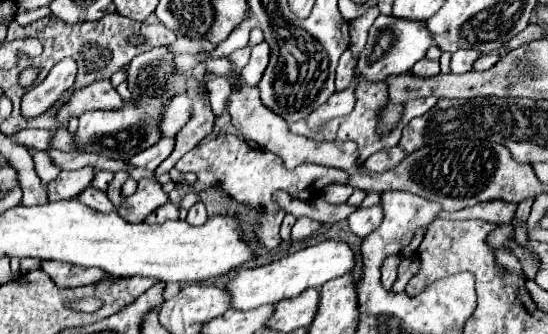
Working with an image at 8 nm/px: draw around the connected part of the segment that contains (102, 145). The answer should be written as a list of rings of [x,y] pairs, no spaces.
[[[166,45],[152,47],[152,49],[136,55],[130,61],[126,83],[132,93],[134,105],[124,103],[124,107],[116,109],[116,111],[88,111],[80,117],[80,127],[78,127],[76,137],[70,135],[66,127],[60,127],[54,133],[52,145],[54,145],[54,149],[62,149],[62,151],[72,151],[78,147],[78,149],[106,155],[110,159],[128,161],[136,153],[140,153],[160,141],[160,137],[162,137],[160,119],[164,113],[164,105],[174,95],[186,91],[186,81],[188,81],[188,75],[178,73],[174,69],[174,53]]]

